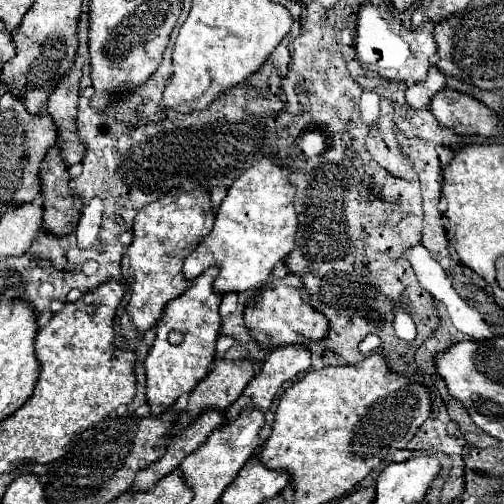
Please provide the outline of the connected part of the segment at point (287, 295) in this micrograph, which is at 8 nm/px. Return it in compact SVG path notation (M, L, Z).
M287 275L285 279L277 281L271 289L259 289L259 291L263 293L249 299L243 319L249 335L259 343L261 349L271 351L275 347L285 347L289 343L307 347L325 337L329 323L321 313L313 311L309 303L309 293L305 291L301 279L297 279L295 275Z

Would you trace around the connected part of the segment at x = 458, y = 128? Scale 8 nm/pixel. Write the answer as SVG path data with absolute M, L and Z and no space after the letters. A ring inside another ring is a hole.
M447 87L433 97L429 109L437 123L455 131L457 135L497 137L497 127L499 135L503 133L501 121L487 105Z

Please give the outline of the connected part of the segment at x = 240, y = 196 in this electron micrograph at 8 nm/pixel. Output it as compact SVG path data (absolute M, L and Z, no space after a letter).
M261 159L229 187L227 197L223 199L221 207L217 209L217 217L215 217L215 225L213 225L211 233L205 239L201 239L199 247L185 259L185 265L183 265L185 279L197 279L205 269L217 265L219 275L215 279L215 293L219 293L219 295L243 293L243 291L253 289L267 281L275 263L285 259L295 247L295 231L297 231L297 215L295 215L295 207L293 207L295 187L289 183L287 175L289 173L285 169L273 165L271 159Z

